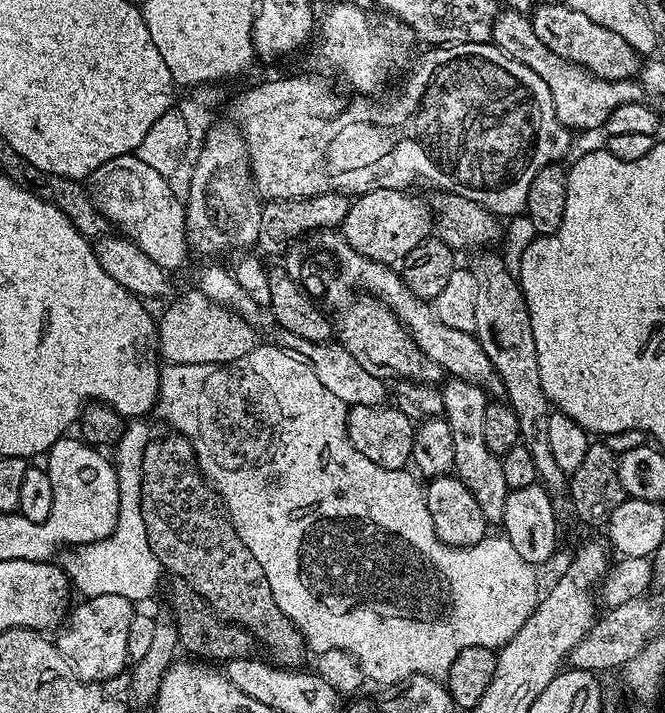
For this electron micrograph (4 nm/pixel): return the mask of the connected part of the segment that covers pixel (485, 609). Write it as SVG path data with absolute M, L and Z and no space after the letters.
M276 342L257 343L254 350L229 364L168 362L160 369L158 413L172 427L169 429L184 436L194 446L196 463L204 473L204 479L223 500L238 538L242 538L242 542L246 542L246 550L258 558L258 566L262 566L262 574L266 574L266 582L270 582L278 610L282 610L282 614L286 614L286 618L290 618L294 627L303 634L305 645L311 651L313 648L316 654L330 650L350 653L365 677L376 684L395 686L412 676L447 677L454 658L458 658L462 650L470 646L499 650L506 642L510 642L510 638L514 638L514 634L518 634L518 630L522 630L522 622L530 618L538 603L537 569L524 561L522 554L510 546L507 536L503 534L489 534L476 544L469 544L467 548L443 544L438 534L434 534L434 522L426 506L424 488L419 484L421 481L404 468L383 468L370 462L366 454L358 454L358 450L354 450L348 441L348 410L349 405L344 404L342 398L334 398L334 394L322 386L318 374L314 374L306 362L294 358Z

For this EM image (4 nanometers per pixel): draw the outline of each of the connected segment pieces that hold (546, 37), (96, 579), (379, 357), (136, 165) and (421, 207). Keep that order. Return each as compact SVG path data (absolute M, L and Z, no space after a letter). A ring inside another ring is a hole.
M559 2L539 4L537 3L530 12L534 34L538 34L539 40L550 46L554 54L590 70L598 78L626 80L637 75L638 54L629 46L626 38L622 38L622 34L614 34L614 30L598 26L598 22L586 18L586 14L570 10L570 6L562 6Z
M144 422L127 425L120 441L115 444L114 463L118 478L118 522L107 540L96 544L77 544L74 550L63 553L62 567L71 587L81 592L81 597L98 594L119 594L122 598L139 602L148 600L160 584L162 569L158 558L150 550L146 538L146 526L142 522L140 487L142 486L142 454L150 439L150 431Z
M367 295L364 301L360 300L356 303L353 301L344 314L350 318L350 322L346 320L344 324L341 324L338 319L335 321L334 326L342 326L342 330L346 330L346 332L334 332L335 339L344 349L360 354L358 358L364 364L368 364L368 360L376 364L388 364L404 372L404 379L424 384L435 385L440 382L438 380L441 377L443 379L444 371L441 365L426 358L424 352L405 331L397 316L389 311L388 305L379 297ZM348 328L352 330L348 332Z
M135 153L110 159L92 172L90 191L96 208L109 223L117 225L121 233L165 271L180 269L190 257L184 204L176 200L169 182Z
M370 190L355 197L349 203L348 213L342 225L346 242L366 258L379 264L399 265L422 241L429 239L434 232L432 205L420 196L411 196L408 190Z

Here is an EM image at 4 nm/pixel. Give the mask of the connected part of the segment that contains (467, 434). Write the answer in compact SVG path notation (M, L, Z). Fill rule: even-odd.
M449 379L449 384L442 388L440 396L444 403L443 419L450 426L450 435L454 438L454 474L474 494L478 506L482 506L482 514L486 514L489 522L500 522L504 519L506 498L509 489L506 478L502 474L502 462L486 446L486 406L490 397L484 389L465 380Z

